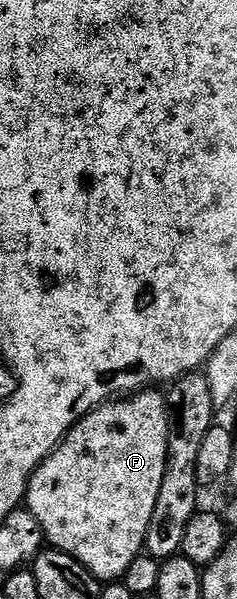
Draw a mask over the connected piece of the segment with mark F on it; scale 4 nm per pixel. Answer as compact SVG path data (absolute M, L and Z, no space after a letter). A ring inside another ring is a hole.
M142 390L126 395L124 398L114 399L88 412L84 418L76 424L68 434L62 438L55 451L33 471L29 480L29 486L25 490L24 507L39 522L41 533L46 541L58 552L66 552L68 556L74 556L91 575L96 576L102 582L117 582L122 579L131 562L137 556L142 555L146 547L148 530L151 526L152 515L155 514L156 500L159 498L160 487L163 486L163 474L167 466L167 454L169 453L169 407L165 405L165 396L157 393L157 390Z

